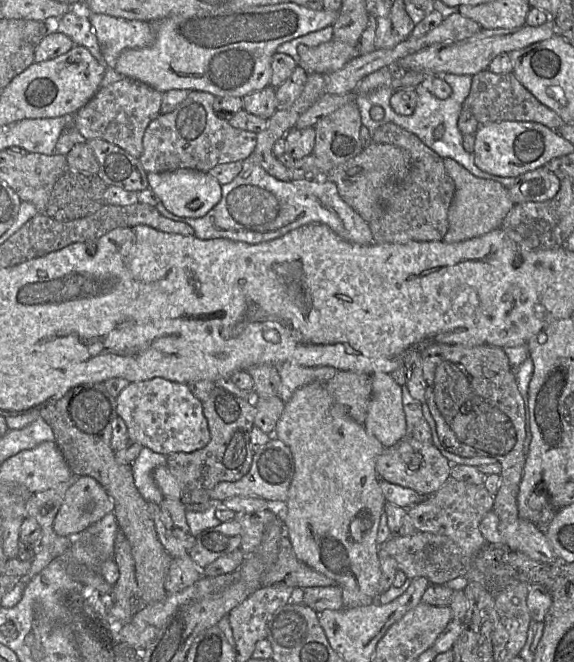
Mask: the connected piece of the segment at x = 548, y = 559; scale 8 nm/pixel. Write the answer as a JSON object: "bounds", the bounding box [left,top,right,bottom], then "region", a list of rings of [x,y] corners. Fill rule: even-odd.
{"bounds":[479,511,558,564],"region":[[[490,511],[481,520],[479,531],[488,543],[504,544],[537,562],[552,564],[558,560],[544,529],[528,520],[518,518],[514,522],[502,522]]]}

